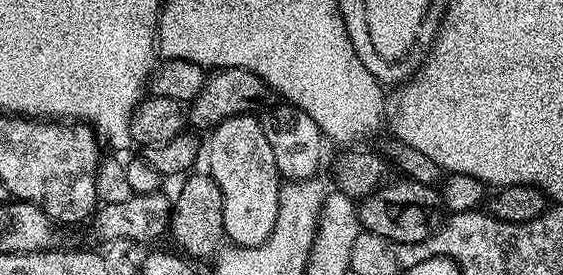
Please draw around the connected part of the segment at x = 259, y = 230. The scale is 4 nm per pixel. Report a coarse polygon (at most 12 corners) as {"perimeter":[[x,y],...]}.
{"perimeter":[[231,116],[208,137],[224,236],[263,245],[281,178],[262,120]]}

